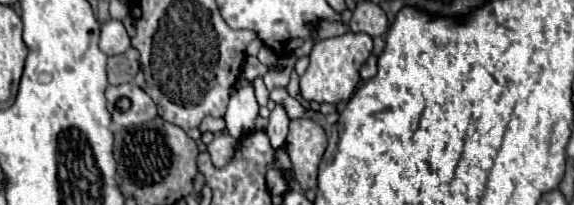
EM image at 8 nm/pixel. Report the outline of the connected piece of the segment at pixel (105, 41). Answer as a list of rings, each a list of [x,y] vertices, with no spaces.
[[[109,20],[107,24],[101,26],[101,42],[99,48],[107,54],[107,56],[115,56],[121,54],[129,48],[129,34],[125,30],[125,26],[119,20]]]

